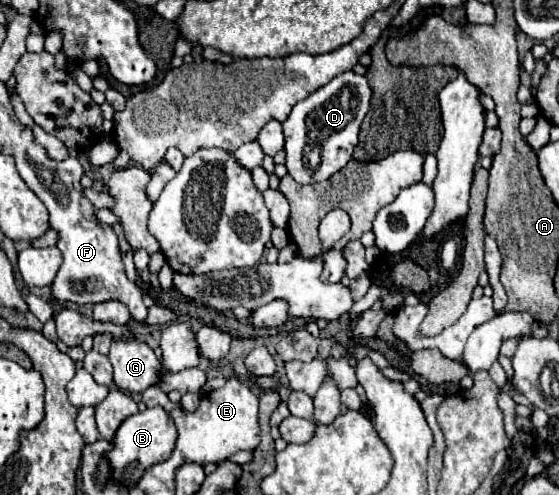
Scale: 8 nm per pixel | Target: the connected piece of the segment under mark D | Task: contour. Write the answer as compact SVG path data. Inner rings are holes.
M345 71L331 79L325 87L307 97L307 105L295 105L289 117L283 121L285 133L285 167L289 175L301 185L315 185L329 179L353 155L359 137L359 125L369 111L371 87L365 75ZM319 153L319 159L311 155Z

